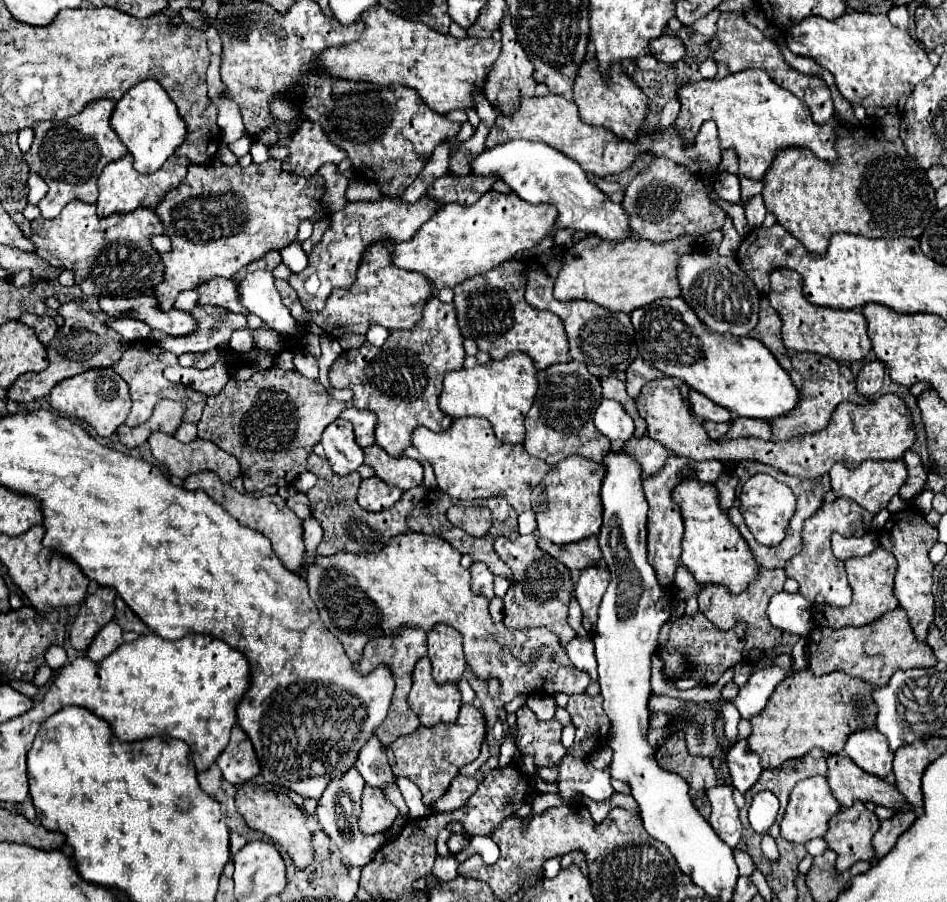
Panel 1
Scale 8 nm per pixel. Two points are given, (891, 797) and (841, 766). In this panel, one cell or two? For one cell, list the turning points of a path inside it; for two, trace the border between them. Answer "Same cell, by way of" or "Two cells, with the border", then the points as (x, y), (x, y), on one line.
Same cell, by way of (890, 792), (862, 783)

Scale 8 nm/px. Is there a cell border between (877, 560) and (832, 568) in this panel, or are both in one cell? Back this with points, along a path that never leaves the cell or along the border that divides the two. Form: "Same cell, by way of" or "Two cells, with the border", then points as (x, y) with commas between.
Two cells, with the border (821, 607), (826, 605), (845, 607), (851, 603), (852, 590), (847, 578), (844, 562)

